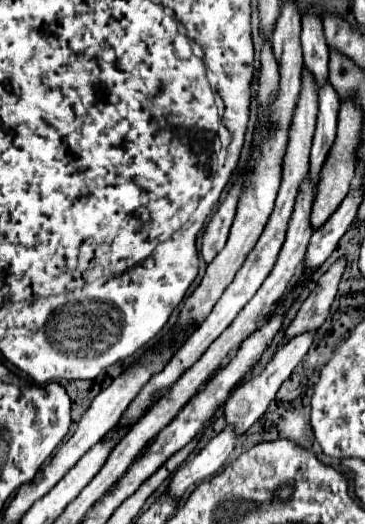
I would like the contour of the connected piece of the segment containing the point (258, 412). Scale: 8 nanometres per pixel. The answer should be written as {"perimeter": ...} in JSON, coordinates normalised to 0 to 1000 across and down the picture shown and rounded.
{"perimeter":[[[836,635],[830,643],[808,643],[797,655],[786,655],[775,666],[764,666],[753,674],[753,681],[732,693],[732,700],[699,716],[693,723],[682,723],[677,731],[666,731],[616,769],[616,803],[622,811],[633,811],[644,819],[649,830],[666,830],[732,781],[732,773],[742,769],[742,761],[753,758],[753,750],[764,746],[770,731],[803,712],[803,704],[819,697],[819,689],[841,677],[847,662],[852,662],[852,651],[858,651],[858,639],[863,635]]]}

